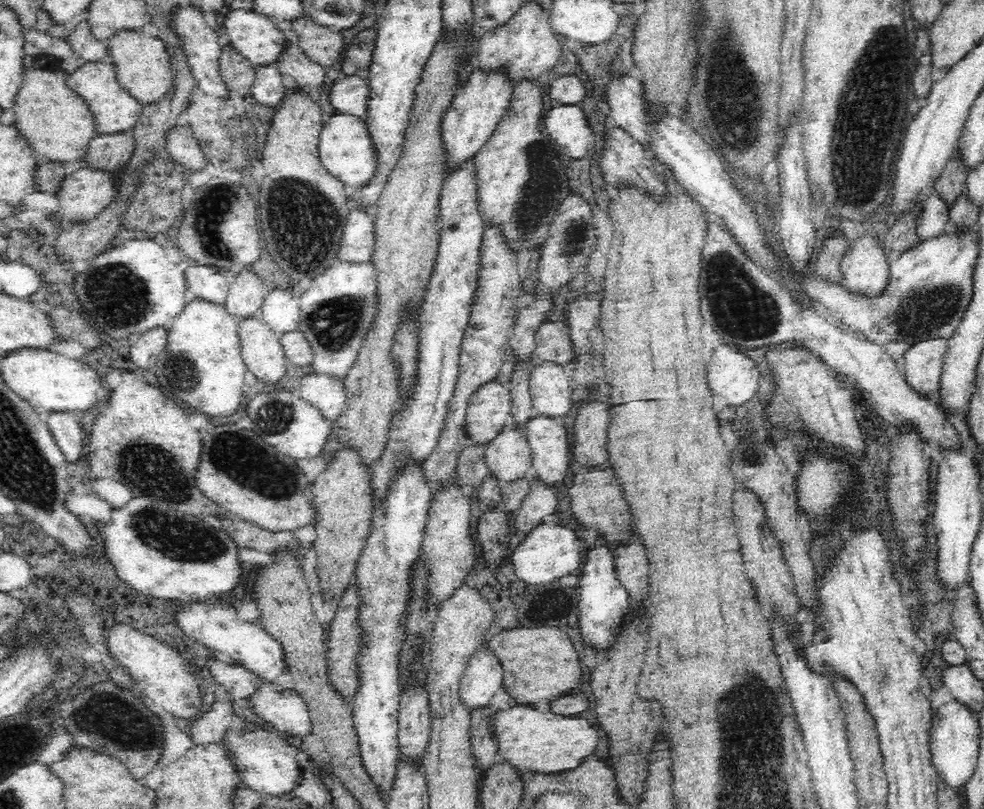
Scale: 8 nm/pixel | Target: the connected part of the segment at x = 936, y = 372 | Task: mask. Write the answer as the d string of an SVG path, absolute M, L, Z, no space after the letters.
M934 339L926 340L918 344L914 344L903 354L903 373L908 384L918 393L928 397L930 390L936 390L939 386L942 369L943 358L948 349L948 340Z

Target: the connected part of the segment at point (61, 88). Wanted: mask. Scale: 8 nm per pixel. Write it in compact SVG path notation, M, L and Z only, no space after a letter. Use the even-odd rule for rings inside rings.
M32 57L32 64L24 69L24 80L20 85L17 98L15 100L15 120L20 132L28 137L29 147L35 152L36 160L40 163L47 162L74 162L82 160L87 155L87 148L95 136L98 136L94 113L90 110L86 101L68 88L65 83L68 73L66 71L53 69L43 69L35 66Z

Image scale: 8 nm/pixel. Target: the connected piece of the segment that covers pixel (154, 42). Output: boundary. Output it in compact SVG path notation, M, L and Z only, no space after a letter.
M120 31L109 39L109 53L116 69L118 84L138 102L149 105L160 100L174 84L173 68L166 43L140 31Z

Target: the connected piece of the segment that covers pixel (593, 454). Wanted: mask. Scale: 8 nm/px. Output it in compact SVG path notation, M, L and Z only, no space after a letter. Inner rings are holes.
M595 401L579 406L574 421L574 448L572 448L575 466L605 464L609 460L607 449L610 424L609 402Z

